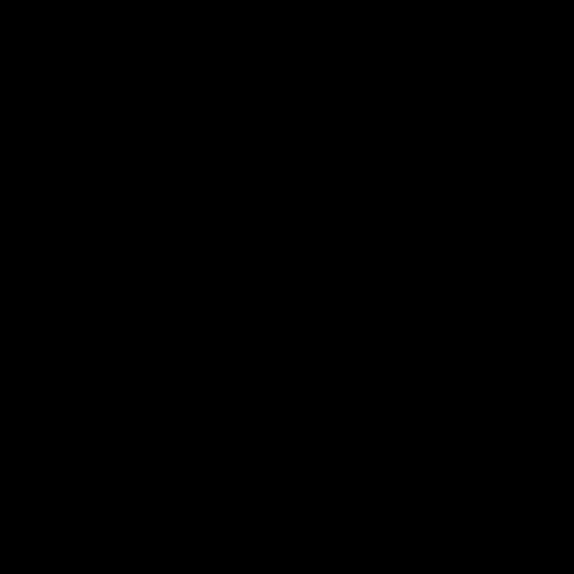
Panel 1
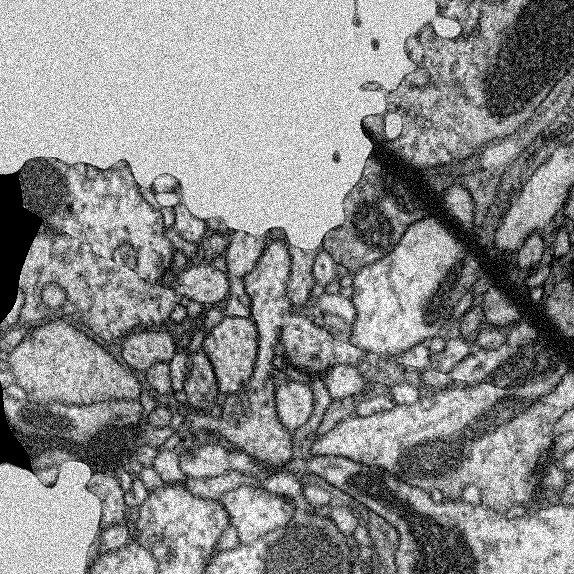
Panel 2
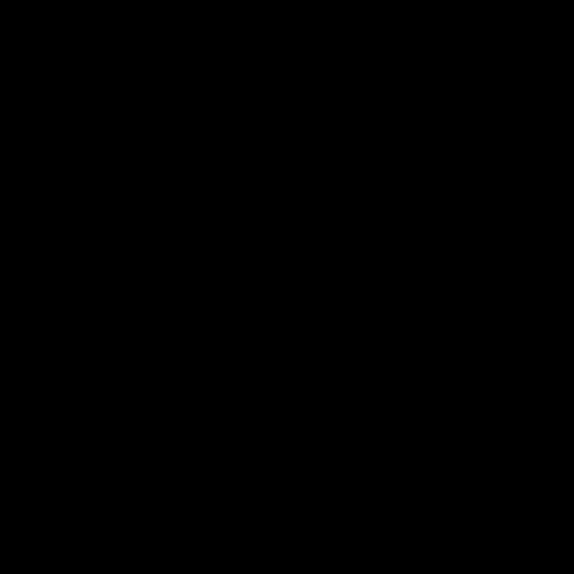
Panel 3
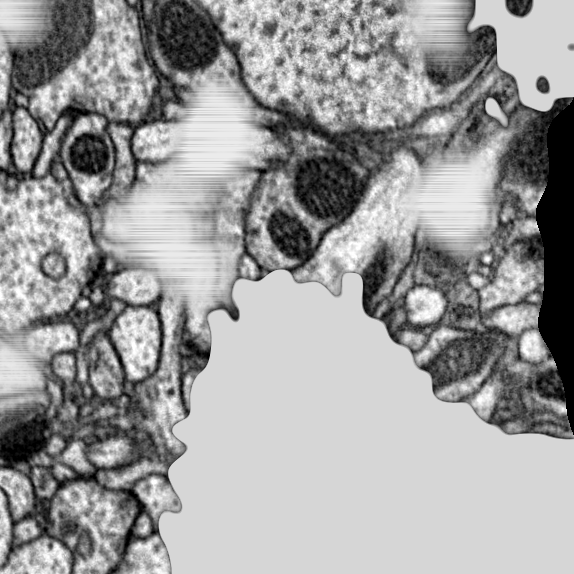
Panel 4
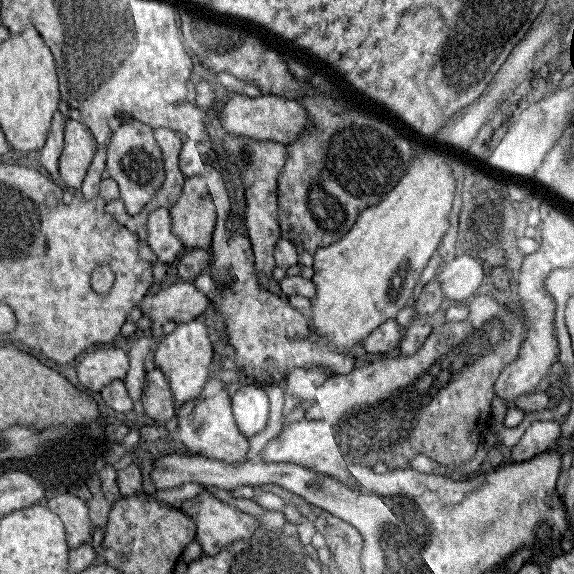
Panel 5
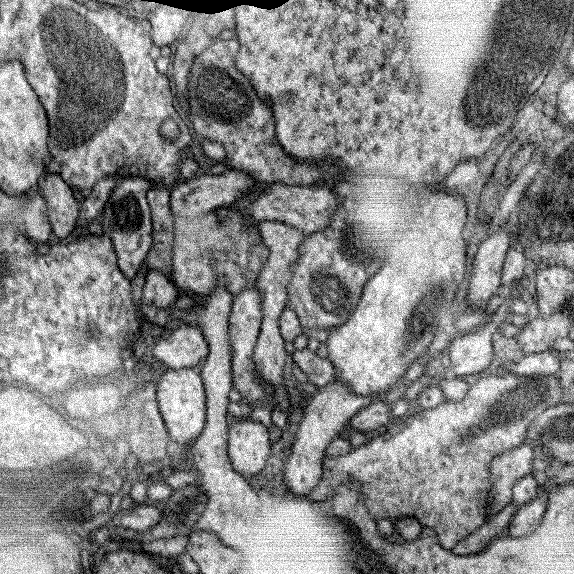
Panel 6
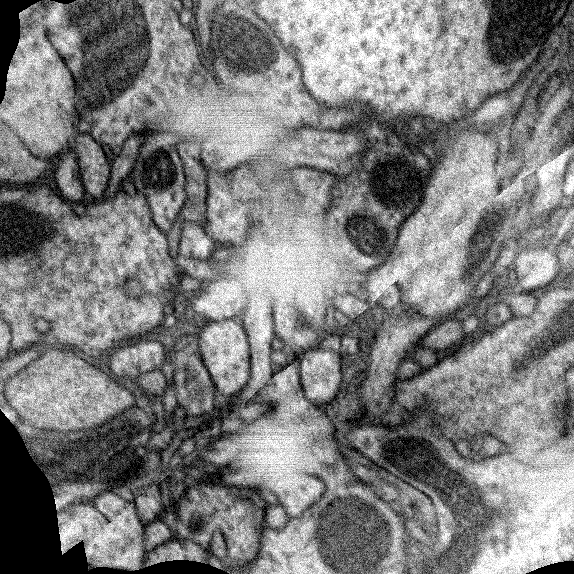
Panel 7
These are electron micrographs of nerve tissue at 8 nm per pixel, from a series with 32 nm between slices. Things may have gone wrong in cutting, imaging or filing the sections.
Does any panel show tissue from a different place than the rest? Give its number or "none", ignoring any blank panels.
none

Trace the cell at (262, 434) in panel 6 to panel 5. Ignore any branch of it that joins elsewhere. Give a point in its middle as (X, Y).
(250, 405)

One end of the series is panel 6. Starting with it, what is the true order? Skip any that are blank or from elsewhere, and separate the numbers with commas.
6, 7, 4, 2, 5

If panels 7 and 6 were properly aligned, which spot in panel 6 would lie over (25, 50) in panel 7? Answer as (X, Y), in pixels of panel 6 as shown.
(1, 86)

